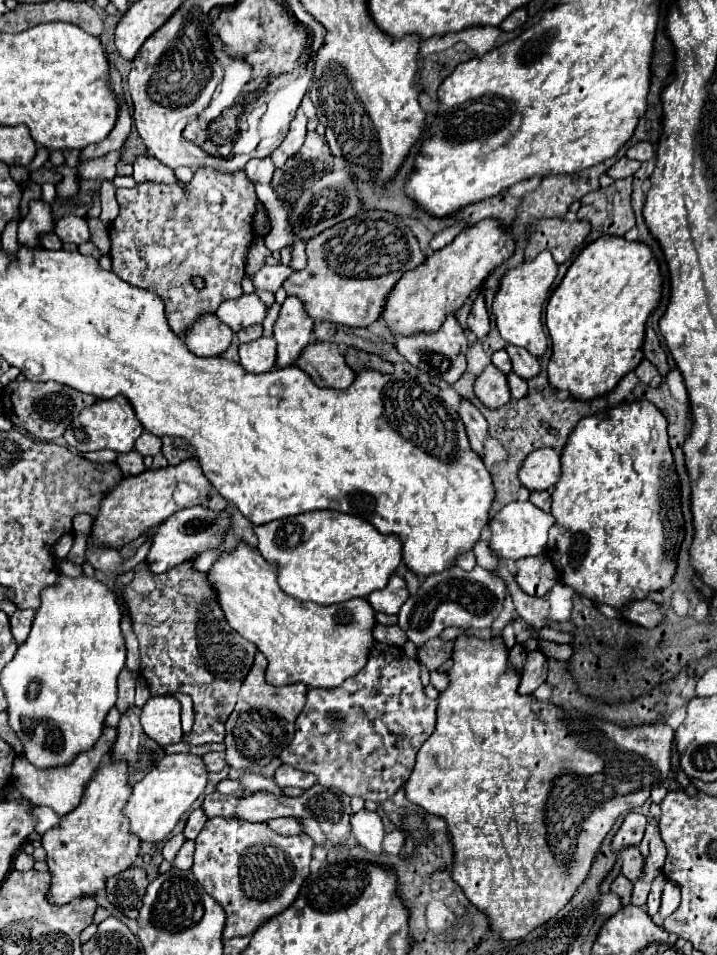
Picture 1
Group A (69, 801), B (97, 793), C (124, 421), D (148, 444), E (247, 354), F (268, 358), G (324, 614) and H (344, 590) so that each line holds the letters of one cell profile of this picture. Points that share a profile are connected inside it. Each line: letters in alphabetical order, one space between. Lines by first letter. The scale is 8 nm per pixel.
A
B
C
D
E F
G
H

